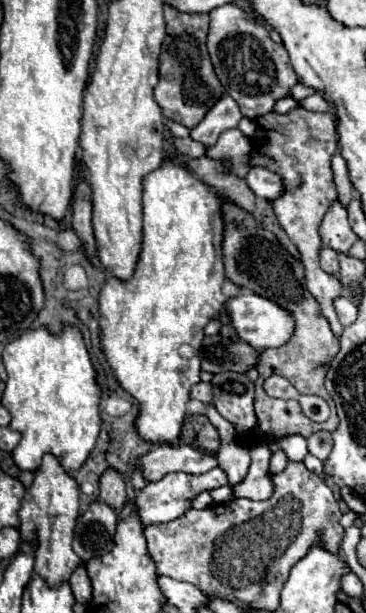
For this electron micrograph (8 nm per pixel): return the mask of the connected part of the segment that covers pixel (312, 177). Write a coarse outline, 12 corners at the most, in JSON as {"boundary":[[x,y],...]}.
{"boundary":[[332,112],[256,118],[252,166],[284,176],[274,212],[336,338],[342,296],[320,268],[320,224],[336,200]]}

